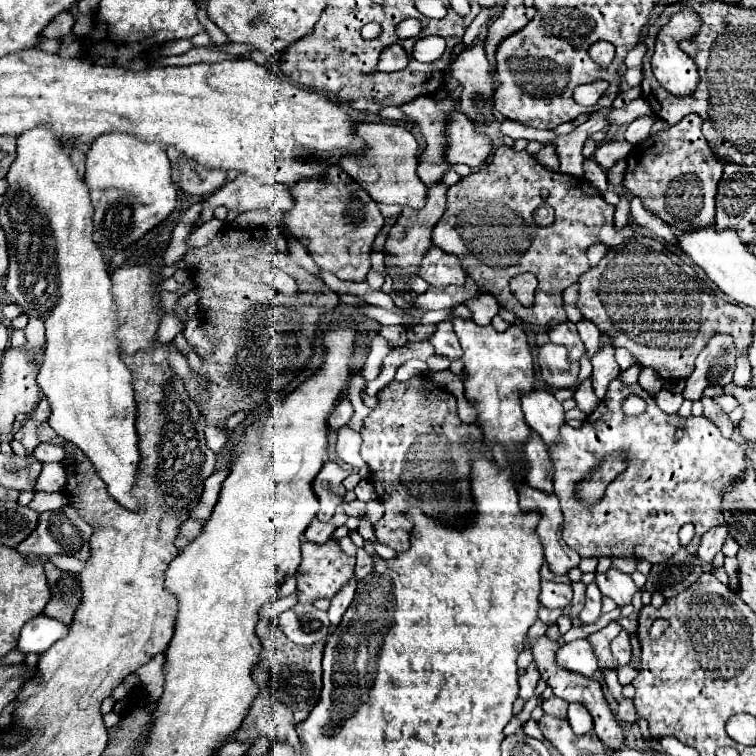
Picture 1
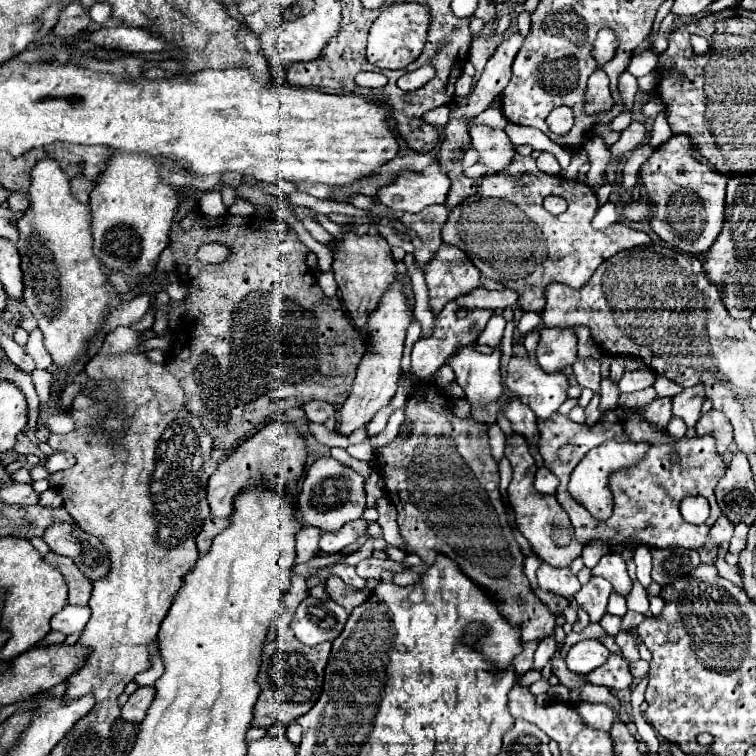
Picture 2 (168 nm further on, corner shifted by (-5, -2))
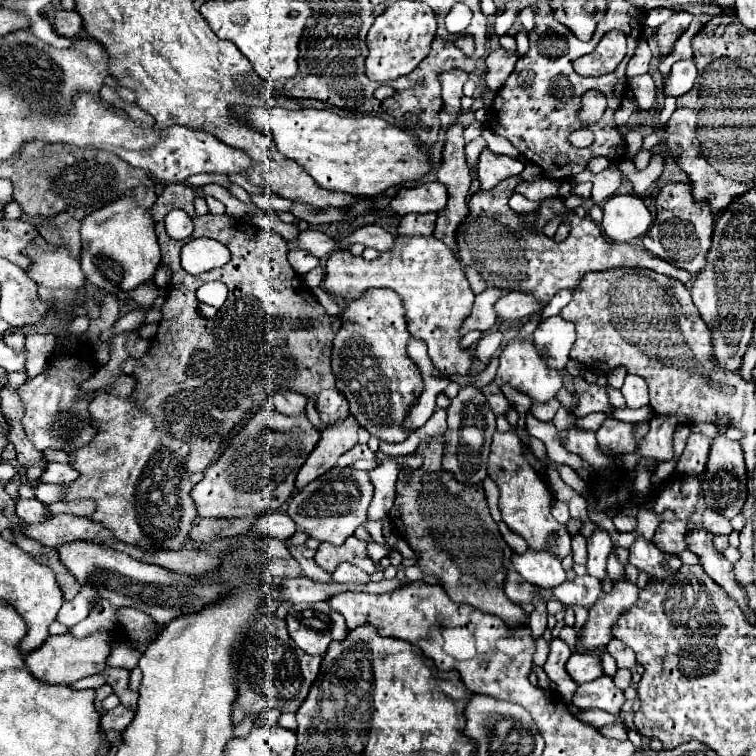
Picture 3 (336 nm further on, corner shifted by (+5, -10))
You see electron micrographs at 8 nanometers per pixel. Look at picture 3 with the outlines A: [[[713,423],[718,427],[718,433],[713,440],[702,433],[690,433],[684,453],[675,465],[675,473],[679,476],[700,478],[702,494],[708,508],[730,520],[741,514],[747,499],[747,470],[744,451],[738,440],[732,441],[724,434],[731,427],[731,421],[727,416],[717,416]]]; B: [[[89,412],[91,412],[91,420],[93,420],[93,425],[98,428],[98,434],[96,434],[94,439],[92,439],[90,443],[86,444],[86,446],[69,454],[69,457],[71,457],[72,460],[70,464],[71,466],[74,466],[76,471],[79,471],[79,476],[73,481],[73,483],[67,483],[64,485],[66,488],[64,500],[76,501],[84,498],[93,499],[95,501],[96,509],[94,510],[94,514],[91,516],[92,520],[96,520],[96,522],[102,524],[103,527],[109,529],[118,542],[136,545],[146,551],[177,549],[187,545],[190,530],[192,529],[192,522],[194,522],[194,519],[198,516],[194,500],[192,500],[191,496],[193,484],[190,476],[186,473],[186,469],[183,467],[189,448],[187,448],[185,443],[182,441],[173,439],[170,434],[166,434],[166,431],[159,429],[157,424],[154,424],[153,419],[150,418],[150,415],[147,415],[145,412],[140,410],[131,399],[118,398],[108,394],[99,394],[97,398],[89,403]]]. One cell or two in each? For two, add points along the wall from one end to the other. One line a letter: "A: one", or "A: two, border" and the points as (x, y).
A: two, border (712, 440), (706, 456), (705, 468), (700, 477)
B: one

